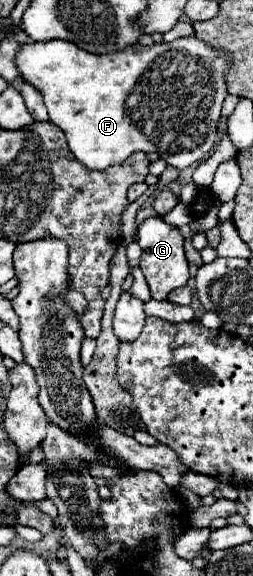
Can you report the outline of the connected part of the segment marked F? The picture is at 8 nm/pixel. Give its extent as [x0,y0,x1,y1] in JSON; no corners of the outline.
[16,38,230,170]

